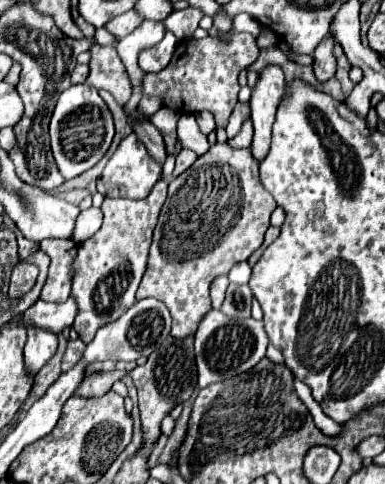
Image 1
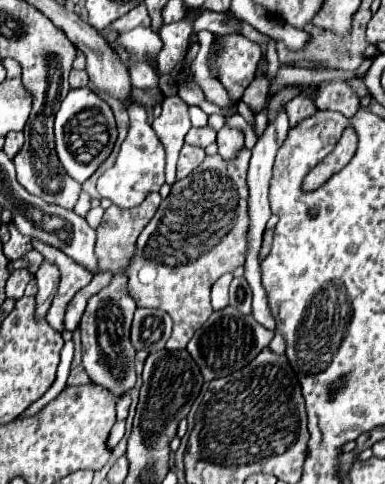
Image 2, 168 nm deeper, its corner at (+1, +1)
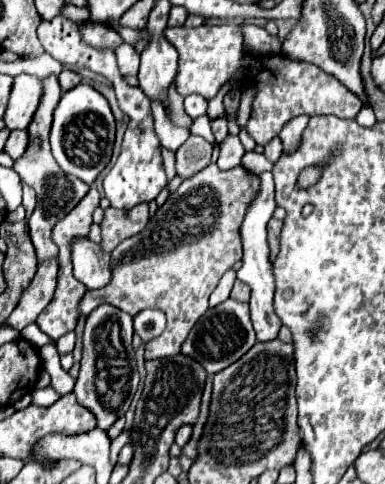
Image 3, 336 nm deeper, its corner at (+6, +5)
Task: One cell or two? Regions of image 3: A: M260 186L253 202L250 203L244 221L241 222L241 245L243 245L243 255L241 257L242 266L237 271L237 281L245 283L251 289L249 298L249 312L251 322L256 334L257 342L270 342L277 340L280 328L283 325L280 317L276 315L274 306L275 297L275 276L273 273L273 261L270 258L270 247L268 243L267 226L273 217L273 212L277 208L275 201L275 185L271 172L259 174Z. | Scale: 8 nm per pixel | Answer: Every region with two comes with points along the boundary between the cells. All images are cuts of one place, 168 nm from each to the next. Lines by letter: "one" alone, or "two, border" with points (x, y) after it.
A: one

